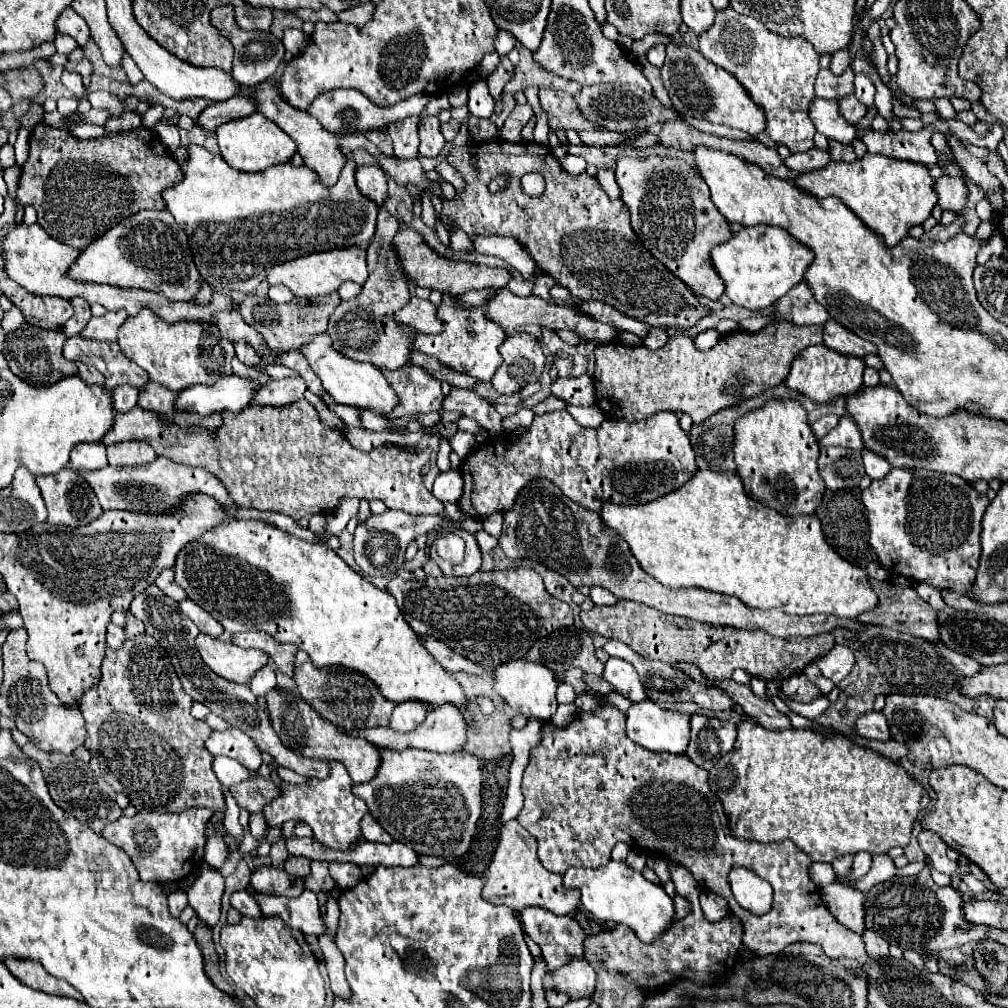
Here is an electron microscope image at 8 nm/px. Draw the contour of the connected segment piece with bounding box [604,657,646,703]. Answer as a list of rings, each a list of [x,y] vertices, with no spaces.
[[[610,657],[604,667],[604,679],[616,689],[616,693],[620,693],[632,701],[640,703],[646,699],[642,683],[638,679],[638,673],[628,661]]]

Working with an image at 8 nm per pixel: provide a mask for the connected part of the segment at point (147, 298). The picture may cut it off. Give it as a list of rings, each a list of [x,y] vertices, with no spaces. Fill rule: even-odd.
[[[38,223],[34,225],[16,225],[4,239],[4,251],[2,255],[6,257],[6,273],[20,283],[26,291],[34,293],[34,295],[58,295],[64,299],[72,299],[72,297],[84,297],[88,303],[100,303],[104,305],[108,311],[118,311],[118,309],[126,309],[128,315],[136,315],[144,305],[154,309],[164,321],[204,321],[204,323],[212,323],[212,315],[216,315],[216,311],[232,311],[234,301],[228,295],[222,293],[214,293],[210,303],[172,303],[170,299],[164,299],[164,295],[156,295],[154,291],[120,291],[120,287],[108,287],[108,285],[100,285],[100,283],[76,283],[74,279],[68,279],[68,267],[72,267],[72,263],[76,261],[76,255],[80,251],[72,249],[60,241],[56,241],[54,237],[50,237]]]

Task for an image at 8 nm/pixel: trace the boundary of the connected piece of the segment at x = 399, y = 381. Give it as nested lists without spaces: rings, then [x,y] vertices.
[[[412,363],[398,371],[384,371],[384,367],[380,371],[400,399],[396,411],[390,411],[386,419],[400,419],[404,415],[440,411],[444,399],[440,391],[440,381],[428,375],[428,371]]]

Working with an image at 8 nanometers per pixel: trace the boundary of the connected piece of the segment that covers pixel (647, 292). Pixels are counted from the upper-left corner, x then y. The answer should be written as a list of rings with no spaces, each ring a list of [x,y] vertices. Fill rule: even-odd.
[[[490,139],[480,141],[474,147],[478,171],[472,169],[470,163],[470,147],[458,147],[450,153],[448,163],[456,167],[462,177],[466,179],[464,193],[458,193],[458,199],[444,201],[442,205],[442,221],[448,227],[450,221],[456,221],[460,229],[464,229],[470,237],[472,235],[512,235],[516,241],[520,241],[526,251],[532,255],[536,265],[544,269],[550,277],[554,277],[562,287],[566,287],[572,297],[578,301],[602,301],[618,309],[620,313],[634,317],[638,321],[644,321],[652,327],[692,327],[702,317],[710,315],[710,309],[698,301],[698,295],[692,295],[688,287],[684,287],[684,281],[676,279],[672,271],[668,271],[658,259],[654,259],[648,249],[640,243],[636,233],[632,231],[630,219],[628,219],[628,207],[624,207],[622,199],[610,199],[606,191],[600,187],[596,177],[588,173],[570,175],[562,169],[560,161],[552,151],[548,151],[548,145],[540,145],[534,141],[520,141],[520,143],[508,143],[502,139]],[[508,173],[508,185],[496,193],[488,191],[490,179],[496,175]],[[526,173],[542,173],[546,179],[546,191],[540,197],[528,197],[520,187],[520,177]]]

